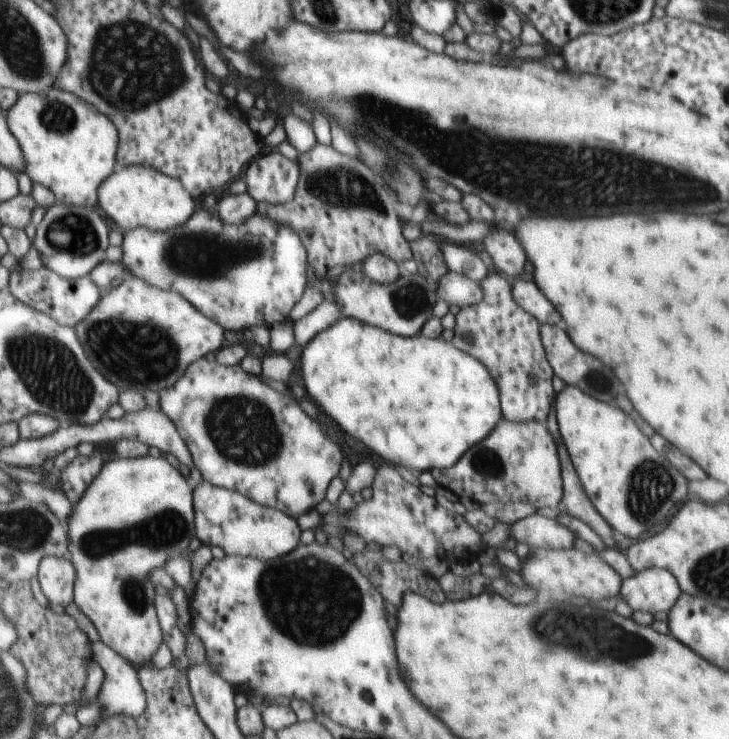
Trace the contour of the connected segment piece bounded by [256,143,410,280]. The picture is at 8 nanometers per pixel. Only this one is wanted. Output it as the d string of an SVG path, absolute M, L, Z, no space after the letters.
M316 143L309 152L298 154L300 178L296 194L285 204L256 204L257 214L265 214L275 225L291 226L308 247L309 264L314 276L332 279L344 270L361 270L370 254L381 254L394 259L408 260L410 250L405 241L405 226L391 207L390 196L381 198L369 190L377 190L381 180L363 164L338 153L329 145Z

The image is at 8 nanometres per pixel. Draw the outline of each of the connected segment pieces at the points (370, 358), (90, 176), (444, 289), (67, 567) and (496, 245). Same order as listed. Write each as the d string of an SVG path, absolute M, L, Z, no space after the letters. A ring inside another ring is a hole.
M353 318L338 319L337 322L327 326L325 330L315 334L313 340L309 340L301 350L301 378L303 378L303 386L305 392L313 398L313 402L317 402L319 398L319 408L337 422L337 426L347 432L349 436L353 436L355 440L363 442L373 454L377 454L381 460L385 460L389 466L409 466L411 470L417 470L420 473L430 471L432 468L448 469L451 465L455 465L465 450L469 446L473 446L475 442L481 442L491 428L501 420L500 407L500 389L496 382L493 382L491 372L484 363L479 362L473 355L465 354L460 347L456 347L451 341L441 340L441 338L425 338L425 335L413 336L413 338L401 338L397 334L391 334L387 330L381 330L377 326L365 326L362 322L357 322ZM429 376L431 376L431 410L429 410Z
M52 88L43 93L20 94L17 104L9 108L6 117L11 132L23 148L23 154L27 158L26 174L32 181L39 182L52 191L56 201L61 204L99 209L101 184L111 177L119 166L117 160L117 154L120 152L119 130L107 116L103 116L84 98L63 89Z
M448 271L437 282L437 298L461 308L475 304L481 298L481 288L469 278Z
M45 556L39 566L38 581L49 602L62 607L75 602L77 568L68 556Z
M493 230L491 234L483 236L480 244L488 254L494 268L501 272L508 280L515 279L522 274L523 266L527 262L525 252L521 246L517 246L515 238L505 230Z

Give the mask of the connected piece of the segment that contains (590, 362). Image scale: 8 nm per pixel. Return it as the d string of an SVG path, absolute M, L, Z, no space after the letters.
M563 322L559 324L541 324L541 342L544 345L545 354L548 357L549 366L553 367L553 374L560 378L565 385L571 385L579 388L579 390L584 391L587 395L592 395L593 398L613 404L615 398L619 394L623 394L623 386L619 384L619 380L615 378L615 374L603 366L595 356L589 356L589 354L583 354L579 352L569 336L563 332Z

